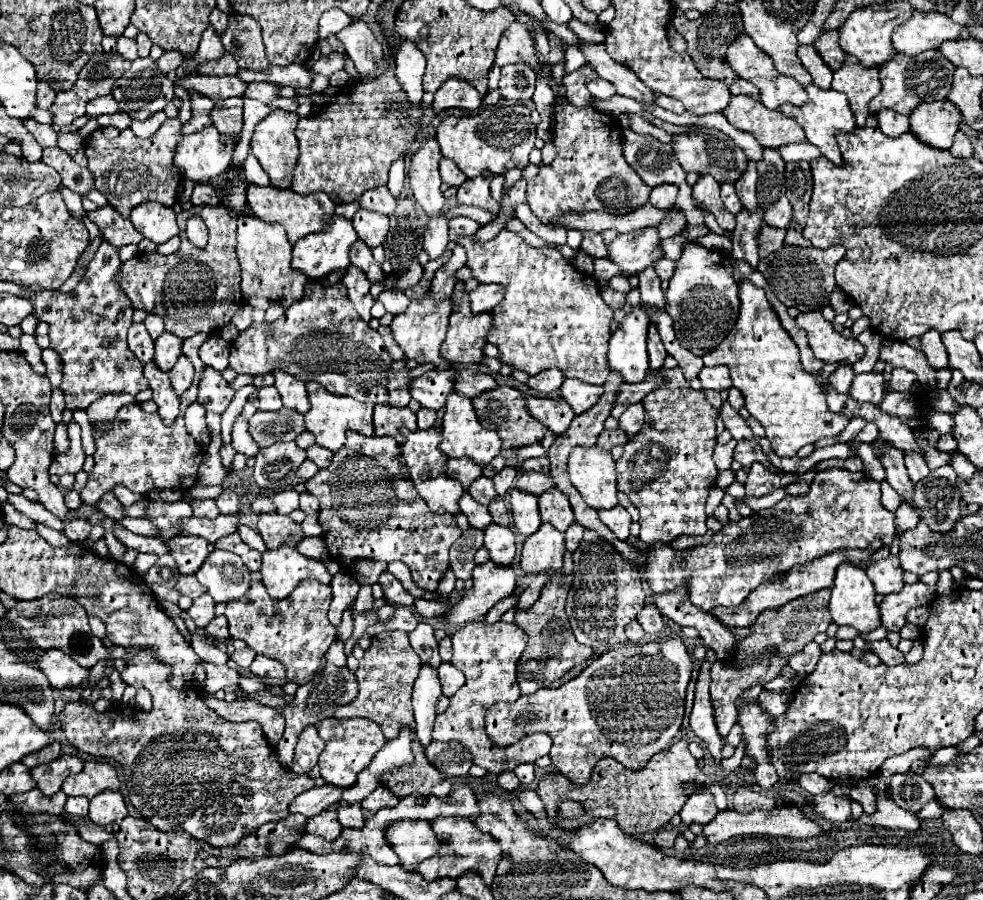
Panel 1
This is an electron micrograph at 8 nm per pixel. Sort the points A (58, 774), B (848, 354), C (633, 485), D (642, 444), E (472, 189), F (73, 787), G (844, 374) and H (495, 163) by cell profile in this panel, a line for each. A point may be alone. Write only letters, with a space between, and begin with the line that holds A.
A
B
C D
E
F
G
H

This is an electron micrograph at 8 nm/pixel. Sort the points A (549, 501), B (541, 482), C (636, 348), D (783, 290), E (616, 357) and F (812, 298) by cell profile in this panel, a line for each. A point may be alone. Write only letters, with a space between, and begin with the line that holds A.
A
B
C E
D F

